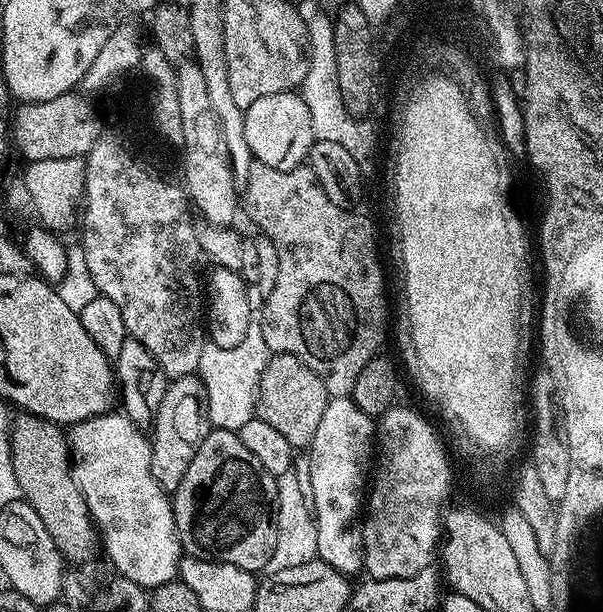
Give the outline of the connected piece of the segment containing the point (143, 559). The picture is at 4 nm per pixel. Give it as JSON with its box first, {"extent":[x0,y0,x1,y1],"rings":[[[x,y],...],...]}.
{"extent":[68,413,184,589],"rings":[[[121,413],[94,415],[69,428],[68,450],[72,456],[74,481],[82,490],[90,518],[98,529],[101,550],[106,550],[111,565],[115,567],[113,570],[144,589],[175,582],[179,578],[179,563],[184,552],[182,542],[178,540],[178,531],[174,527],[174,504],[171,496],[150,472],[152,449],[147,432]]]}

